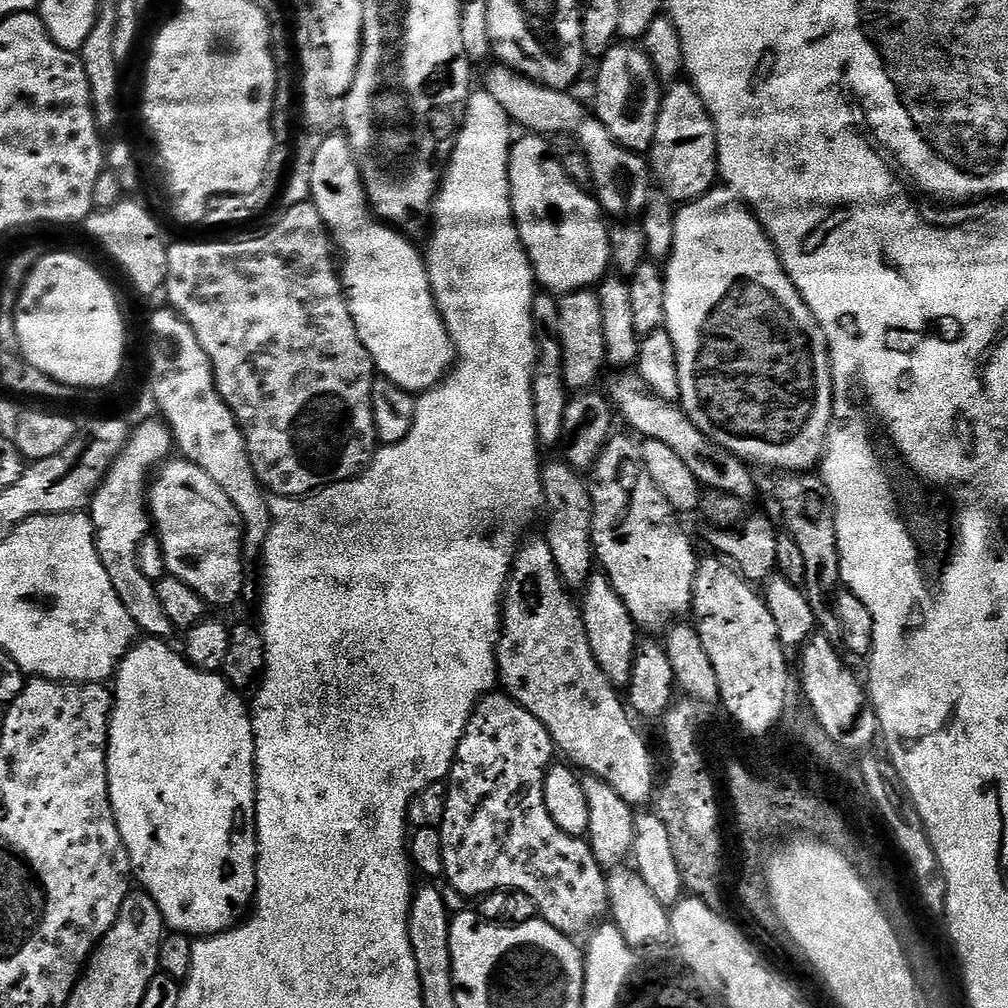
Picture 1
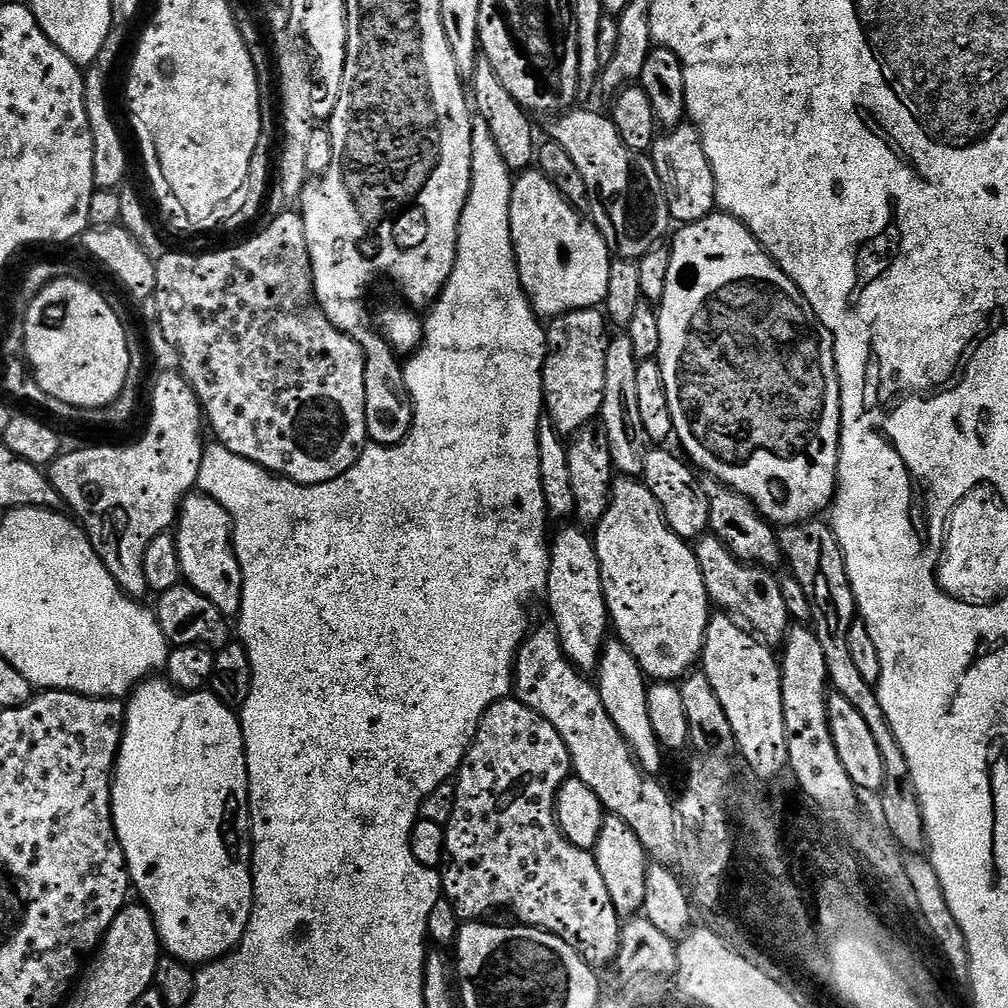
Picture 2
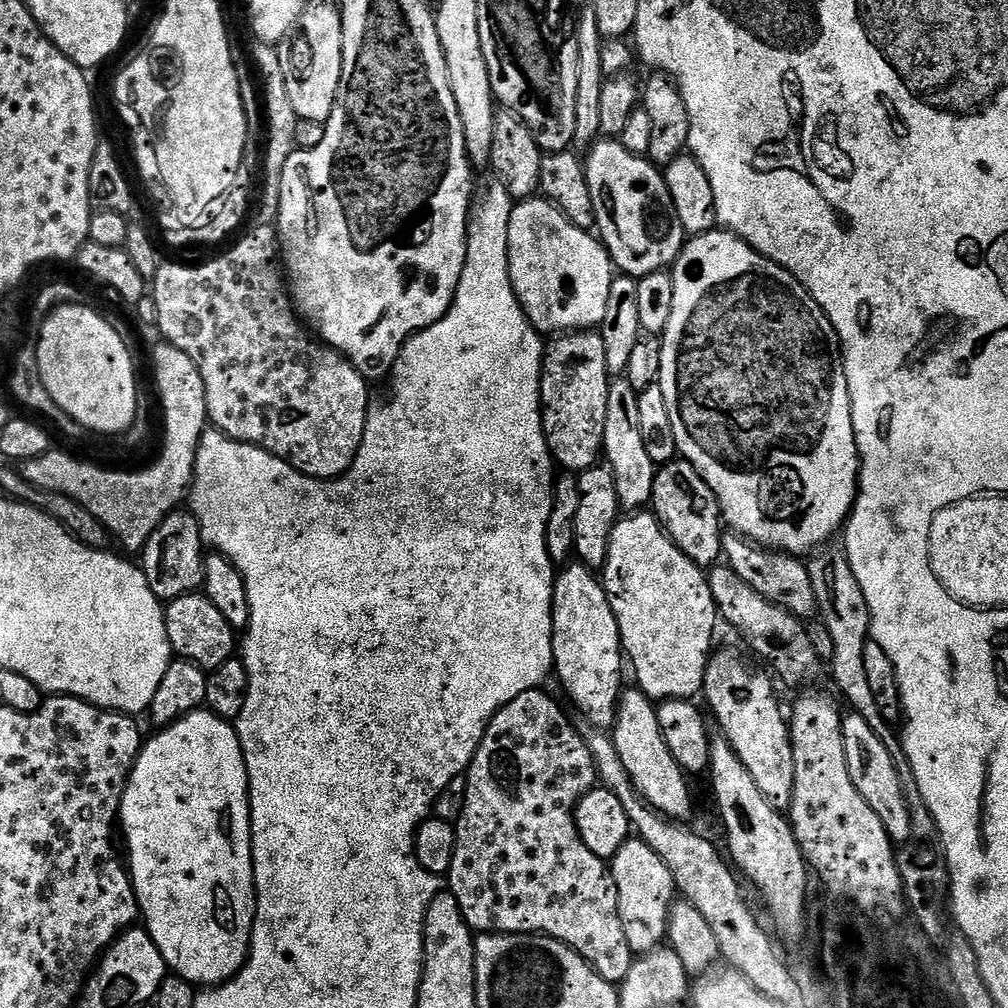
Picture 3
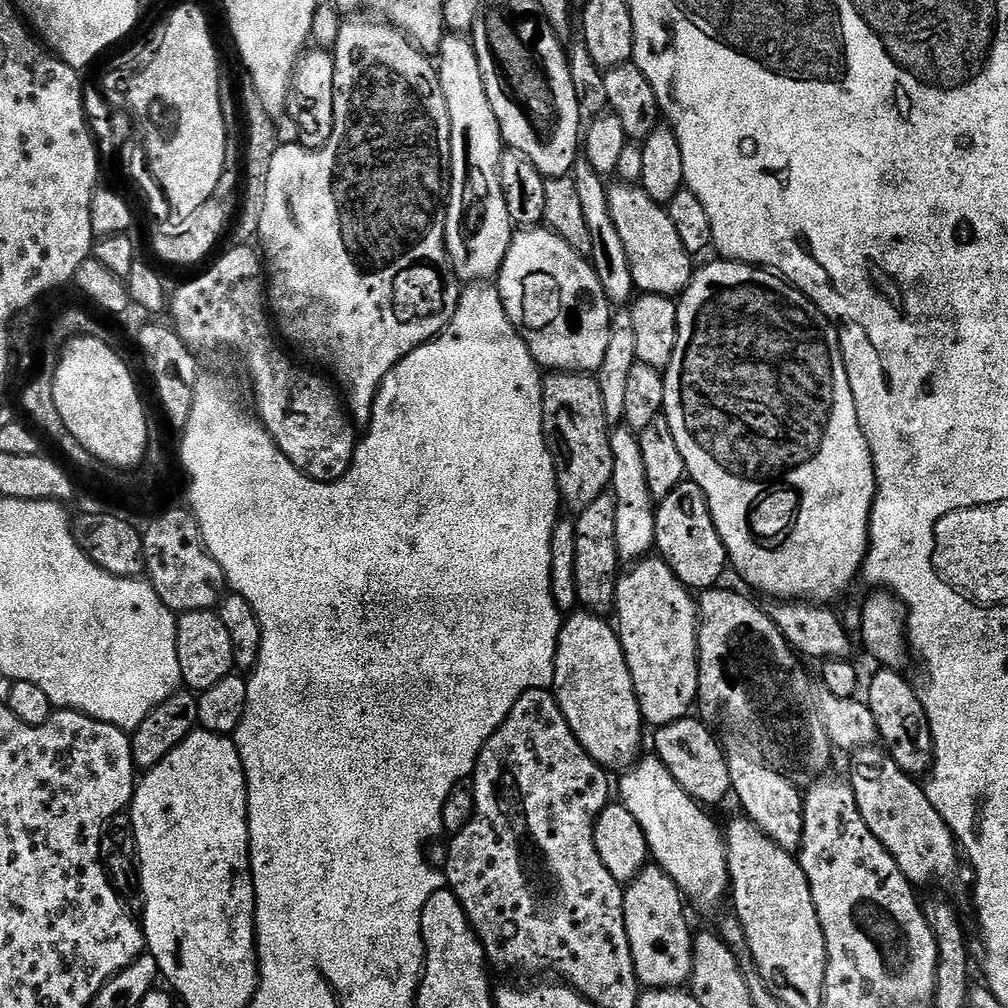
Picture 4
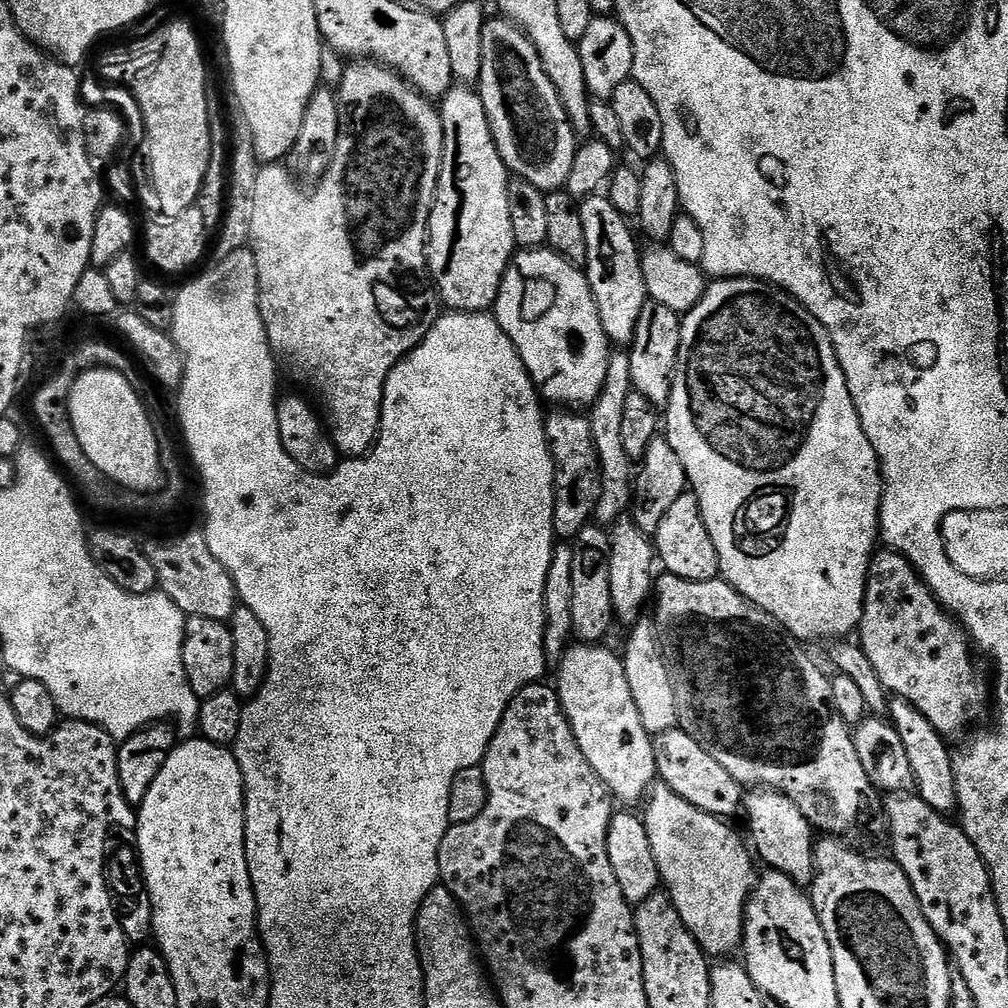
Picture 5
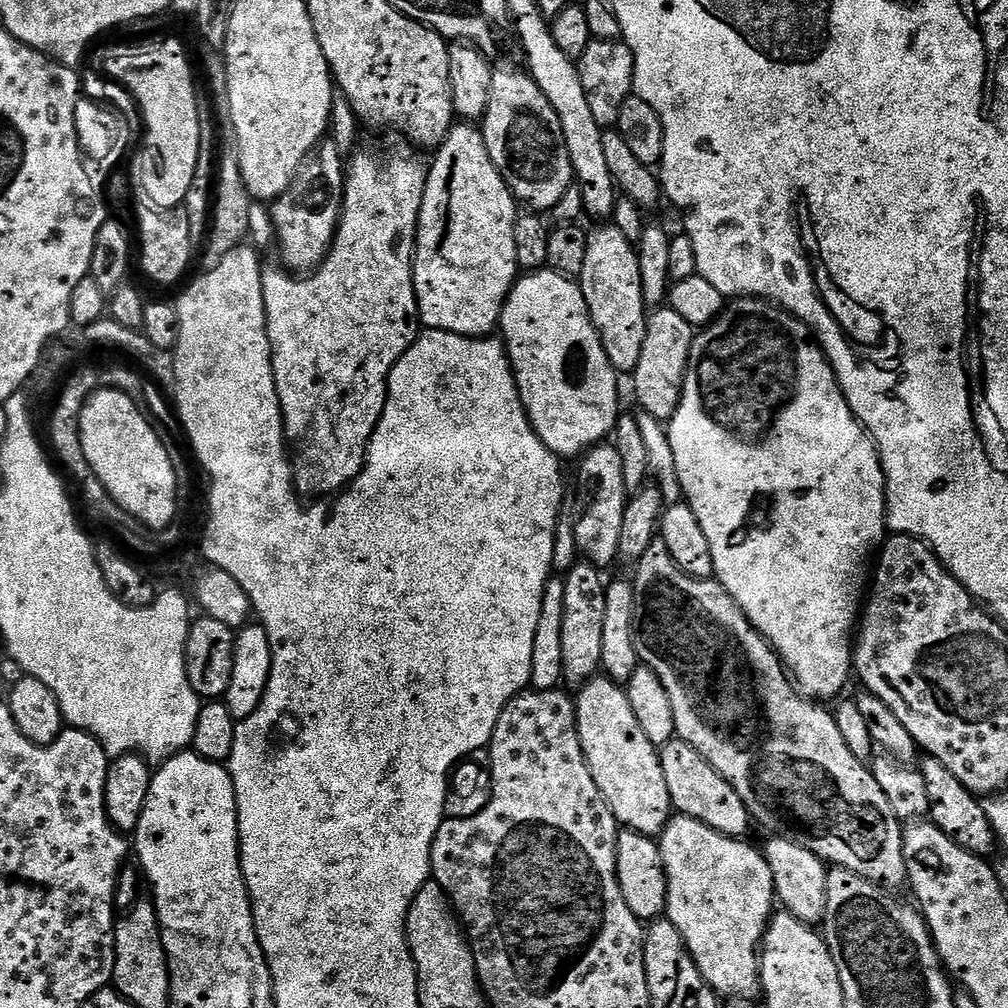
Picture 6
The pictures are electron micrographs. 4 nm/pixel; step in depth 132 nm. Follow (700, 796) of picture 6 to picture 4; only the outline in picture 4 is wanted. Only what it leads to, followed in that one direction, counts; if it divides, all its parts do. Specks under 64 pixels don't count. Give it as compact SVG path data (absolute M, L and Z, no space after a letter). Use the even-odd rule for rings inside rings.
M686 715L680 720L659 725L655 729L654 756L664 763L670 774L674 774L674 782L678 782L678 786L682 786L682 790L686 790L686 794L690 794L697 804L720 804L727 796L729 799L732 792L728 757L725 749L720 749L715 734L703 724L705 721L692 719L691 715Z

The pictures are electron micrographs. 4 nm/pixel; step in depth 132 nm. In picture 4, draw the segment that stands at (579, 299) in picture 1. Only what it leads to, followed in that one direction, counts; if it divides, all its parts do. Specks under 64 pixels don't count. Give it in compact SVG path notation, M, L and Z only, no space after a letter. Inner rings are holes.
M552 370L543 377L544 441L554 458L560 499L573 510L586 507L609 487L614 470L610 454L610 421L602 406L600 381L586 372Z

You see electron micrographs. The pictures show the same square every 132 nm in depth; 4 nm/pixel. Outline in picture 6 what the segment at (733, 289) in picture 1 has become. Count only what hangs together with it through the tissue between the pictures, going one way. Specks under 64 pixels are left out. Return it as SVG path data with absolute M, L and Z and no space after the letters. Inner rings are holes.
M733 299L713 323L695 333L680 405L672 419L667 421L666 428L672 464L676 467L676 480L684 491L683 499L690 510L694 510L698 523L706 533L706 542L710 542L715 579L720 581L730 598L738 602L748 621L771 644L803 695L816 702L828 702L831 696L839 697L848 675L851 677L854 672L854 633L858 628L862 601L870 584L870 565L873 563L874 553L886 539L886 493L880 453L872 443L871 436L864 431L863 424L850 410L832 363L814 339L812 329L797 316L791 316L783 308L767 300Z

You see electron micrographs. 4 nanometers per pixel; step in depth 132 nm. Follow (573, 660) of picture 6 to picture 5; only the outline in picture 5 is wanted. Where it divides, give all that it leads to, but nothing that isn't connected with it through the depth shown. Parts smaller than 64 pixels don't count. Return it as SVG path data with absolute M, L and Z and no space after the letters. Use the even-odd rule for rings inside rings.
M590 522L578 535L571 540L573 561L571 563L571 595L570 622L572 623L571 635L577 641L585 644L598 644L605 638L604 635L614 625L612 599L610 598L610 566L608 565L608 532L601 525Z

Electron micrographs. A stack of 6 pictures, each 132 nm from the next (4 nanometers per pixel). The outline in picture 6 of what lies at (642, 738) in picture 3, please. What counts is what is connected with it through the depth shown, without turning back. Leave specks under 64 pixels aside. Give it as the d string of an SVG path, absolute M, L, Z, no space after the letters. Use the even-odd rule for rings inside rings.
M679 814L673 815L672 819L668 821L664 831L658 837L660 845L660 853L662 854L662 862L666 870L666 878L668 879L668 906L666 909L666 919L671 922L677 930L682 934L682 938L686 942L686 946L690 950L690 954L694 958L694 962L698 966L698 970L702 974L702 978L715 990L717 997L725 998L729 1001L747 1000L749 1002L755 1001L756 996L761 995L762 989L760 987L760 953L764 942L764 933L768 930L768 921L774 915L774 907L777 903L776 887L772 881L770 874L770 866L766 862L763 851L759 847L751 848L750 845L744 844L743 839L735 836L723 836L718 830L714 830L710 826L706 826L702 822L698 822L689 816L681 816Z

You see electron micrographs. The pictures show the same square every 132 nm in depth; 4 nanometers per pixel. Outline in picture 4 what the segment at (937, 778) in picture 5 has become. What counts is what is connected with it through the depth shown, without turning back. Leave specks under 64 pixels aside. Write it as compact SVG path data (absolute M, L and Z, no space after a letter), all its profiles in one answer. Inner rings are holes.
M883 666L875 670L877 672L873 674L872 681L866 684L866 703L878 726L879 743L903 772L913 778L923 777L932 764L932 735L920 693L915 687L912 689L903 671Z

